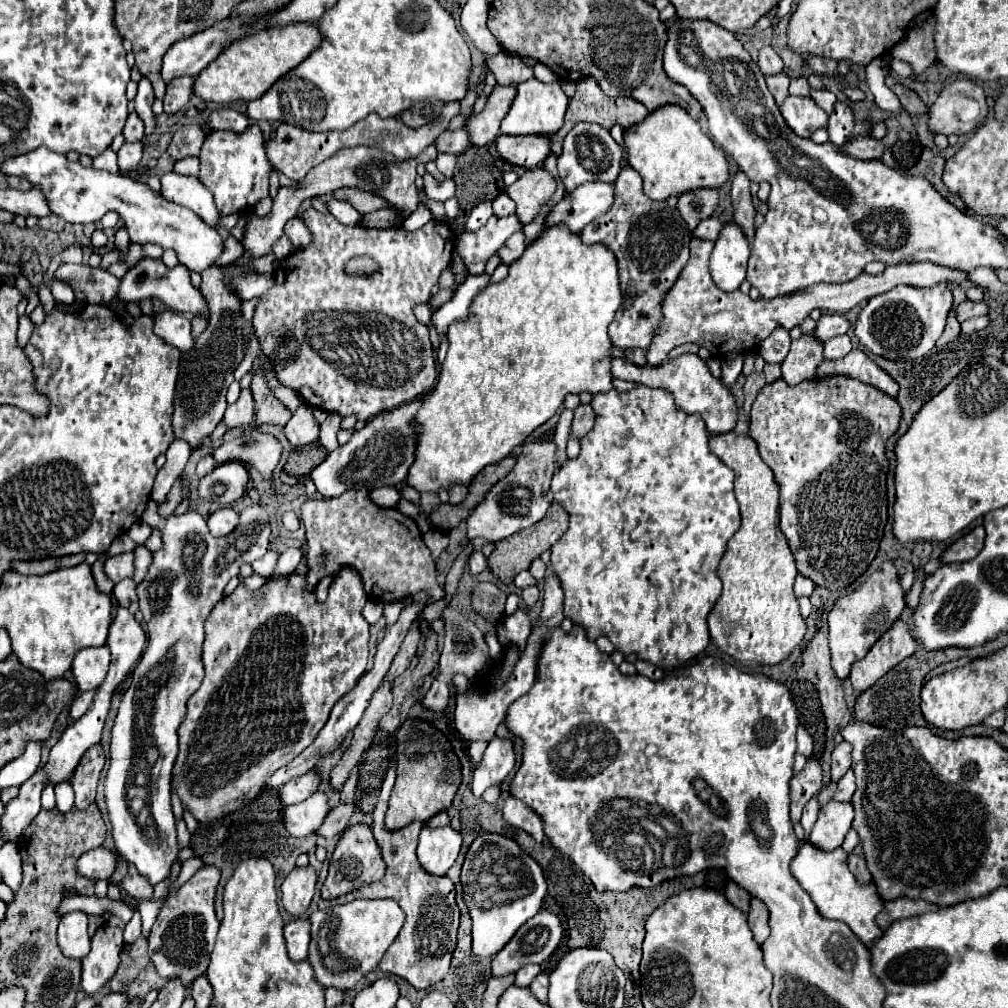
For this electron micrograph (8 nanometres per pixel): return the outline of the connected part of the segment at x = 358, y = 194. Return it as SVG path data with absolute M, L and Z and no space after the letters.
M350 187L338 189L338 191L334 193L334 197L336 197L336 199L342 199L342 201L348 201L348 203L350 203L358 213L362 213L362 215L388 207L386 199L382 199L382 197L378 197L378 195L372 195L372 193L366 193L366 191L360 191L360 189L350 189Z

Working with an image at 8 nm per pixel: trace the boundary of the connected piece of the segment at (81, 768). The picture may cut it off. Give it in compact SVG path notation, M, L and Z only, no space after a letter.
M94 745L86 751L86 757L78 763L78 769L74 771L72 777L72 787L76 793L76 809L86 809L90 803L94 803L96 797L96 787L98 787L98 777L100 771L106 763L106 755L102 751L102 745Z

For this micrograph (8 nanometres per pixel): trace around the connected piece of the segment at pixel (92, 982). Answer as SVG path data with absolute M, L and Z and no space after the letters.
M102 925L92 937L92 949L82 959L82 989L94 995L116 973L124 947L122 929Z

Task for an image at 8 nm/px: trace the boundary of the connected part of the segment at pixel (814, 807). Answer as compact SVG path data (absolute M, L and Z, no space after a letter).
M812 797L812 799L806 803L806 807L804 807L804 813L802 813L802 819L800 819L800 823L802 823L802 827L804 827L804 839L810 837L812 825L816 823L816 817L818 817L818 809L820 809L820 805L818 805L816 797Z

